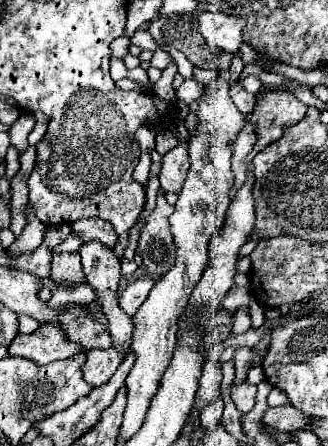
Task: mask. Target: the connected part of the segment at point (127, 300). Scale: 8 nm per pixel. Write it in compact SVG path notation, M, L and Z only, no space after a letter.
M148 277L138 279L138 281L134 281L132 285L128 285L128 287L122 291L120 299L118 299L120 309L124 309L124 313L128 313L128 315L134 315L134 313L140 309L140 305L144 303L146 295L150 293L152 285L154 285L154 281L148 279Z

